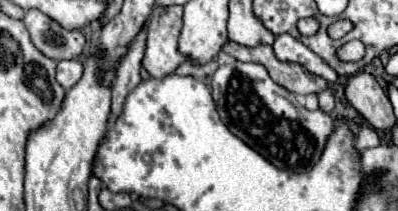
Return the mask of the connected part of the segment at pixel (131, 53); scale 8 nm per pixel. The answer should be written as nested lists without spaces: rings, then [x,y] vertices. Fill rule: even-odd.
[[[145,26],[139,30],[139,34],[133,38],[127,54],[121,58],[119,68],[117,68],[117,78],[113,80],[113,106],[111,106],[111,118],[109,124],[119,116],[125,96],[129,94],[129,90],[133,90],[139,82],[139,70],[141,70],[141,60],[145,54],[145,40],[147,40],[147,32]]]

